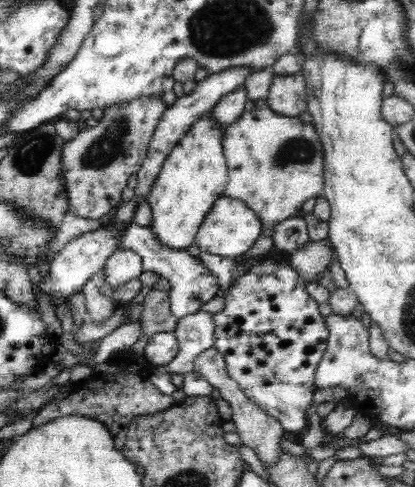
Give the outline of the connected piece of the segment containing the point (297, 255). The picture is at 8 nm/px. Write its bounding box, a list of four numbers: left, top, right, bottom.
[288,240,332,284]

